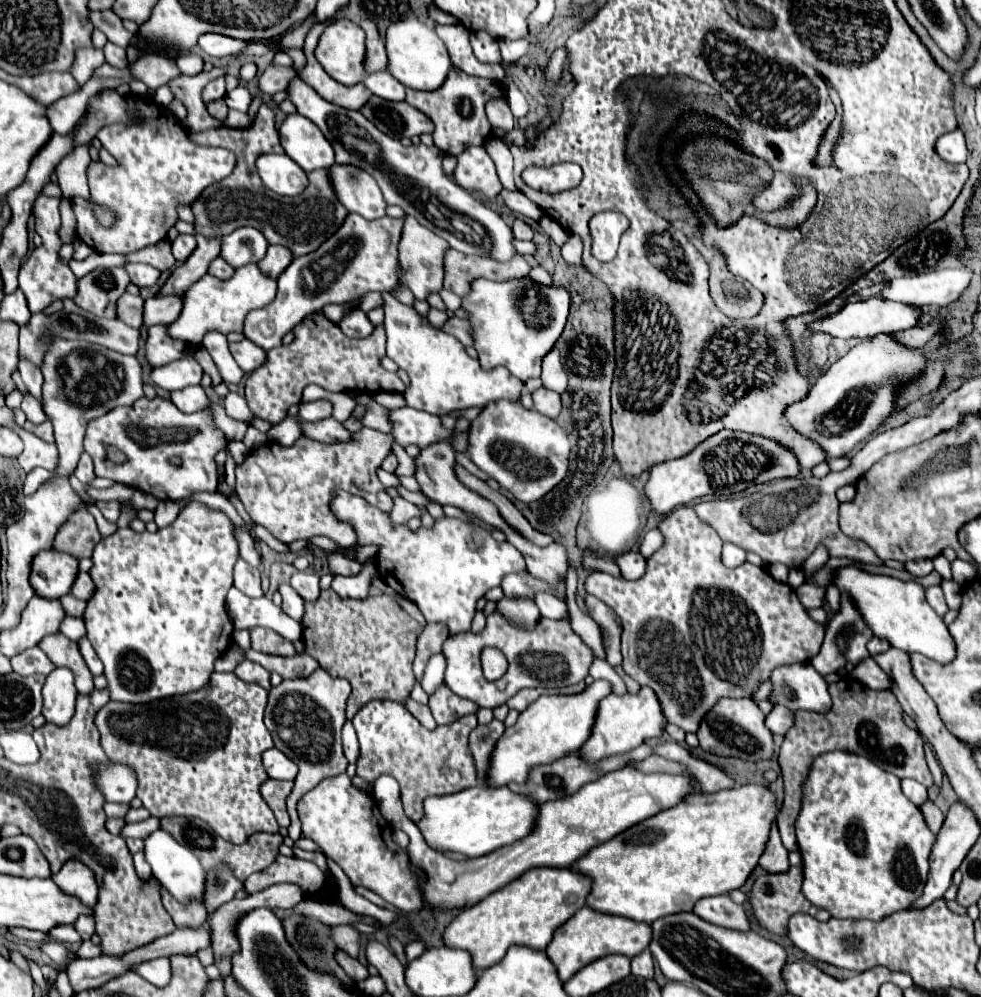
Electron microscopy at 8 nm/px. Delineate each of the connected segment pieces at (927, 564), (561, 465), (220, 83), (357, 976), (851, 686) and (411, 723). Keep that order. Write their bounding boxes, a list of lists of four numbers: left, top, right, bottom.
[[905,559,933,577],[469,399,569,503],[203,77,225,103],[335,951,369,981],[777,677,933,851],[353,701,477,823]]

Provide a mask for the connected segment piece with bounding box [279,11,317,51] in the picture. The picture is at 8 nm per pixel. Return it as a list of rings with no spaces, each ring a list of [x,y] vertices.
[[[315,11],[311,13],[311,17],[307,17],[301,25],[293,27],[281,41],[281,49],[279,51],[287,51],[287,49],[301,49],[303,47],[303,39],[305,35],[309,33],[309,29],[317,23],[317,17],[315,17]]]

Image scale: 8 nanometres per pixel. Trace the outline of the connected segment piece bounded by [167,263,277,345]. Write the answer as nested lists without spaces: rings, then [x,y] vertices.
[[[253,263],[239,267],[235,275],[227,281],[221,281],[213,275],[205,275],[185,293],[181,315],[175,323],[167,327],[167,335],[187,345],[195,345],[195,343],[201,343],[205,333],[209,333],[211,329],[219,329],[219,333],[225,333],[225,335],[243,333],[243,321],[247,313],[269,305],[275,299],[275,293],[277,293],[277,281],[263,275],[259,267]]]

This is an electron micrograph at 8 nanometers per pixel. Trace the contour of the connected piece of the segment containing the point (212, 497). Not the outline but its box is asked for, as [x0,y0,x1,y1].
[191,493,247,527]

